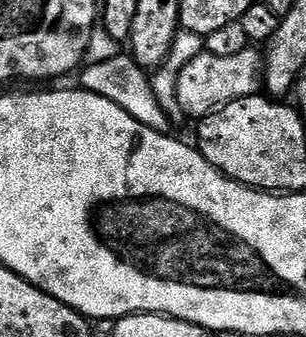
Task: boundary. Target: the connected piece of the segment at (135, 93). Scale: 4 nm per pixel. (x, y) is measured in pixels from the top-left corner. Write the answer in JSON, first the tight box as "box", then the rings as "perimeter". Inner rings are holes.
{"box":[79,29,186,133],"perimeter":[[[103,29],[93,31],[90,45],[84,54],[84,63],[87,66],[79,72],[79,75],[81,74],[79,86],[90,93],[98,93],[98,97],[106,97],[106,101],[114,101],[114,105],[118,105],[118,109],[126,109],[126,113],[130,113],[134,121],[155,131],[168,133],[173,130],[172,123],[185,122],[186,116],[178,101],[176,75],[168,72],[168,69],[160,69],[153,74],[156,76],[151,83],[148,80],[149,72],[140,67],[131,54],[116,55],[120,50],[121,44],[116,43],[110,37],[110,33]]]}

